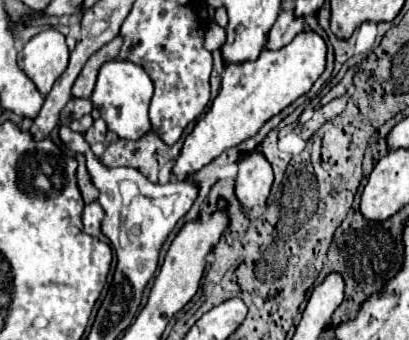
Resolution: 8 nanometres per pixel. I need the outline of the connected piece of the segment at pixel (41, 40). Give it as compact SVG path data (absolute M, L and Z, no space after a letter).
M55 28L35 34L19 52L19 68L33 80L43 96L49 94L55 80L65 72L67 60L69 50L65 36Z

